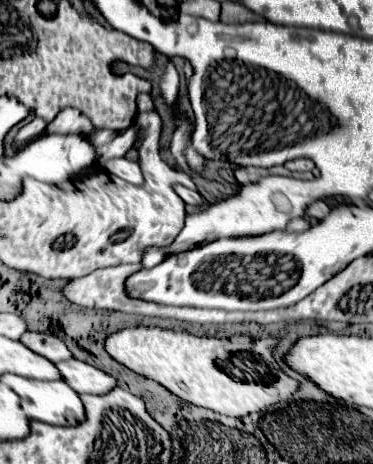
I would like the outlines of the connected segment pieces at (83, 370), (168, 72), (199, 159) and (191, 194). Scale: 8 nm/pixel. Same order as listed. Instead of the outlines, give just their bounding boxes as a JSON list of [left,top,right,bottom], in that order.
[[55,358,119,394],[161,64,179,104],[185,144,203,170],[175,186,201,206]]

